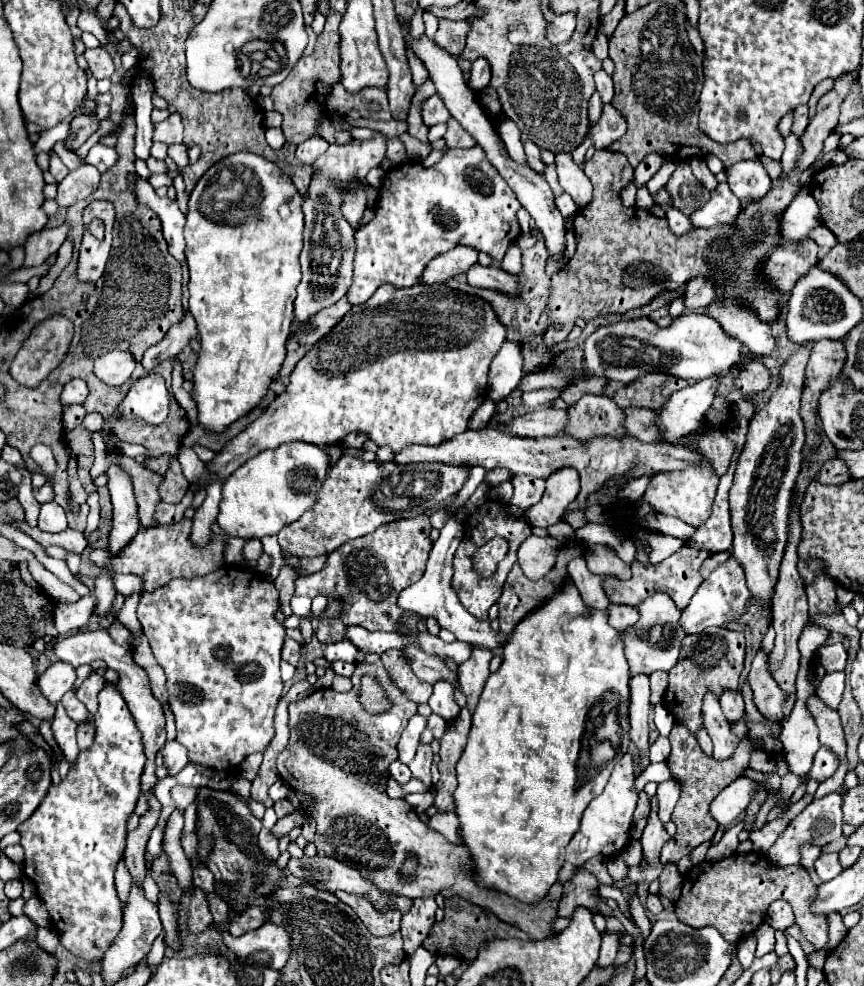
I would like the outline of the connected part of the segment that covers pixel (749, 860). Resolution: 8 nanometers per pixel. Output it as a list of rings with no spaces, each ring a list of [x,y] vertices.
[[[750,852],[746,856],[732,856],[720,862],[702,862],[694,866],[684,878],[682,896],[676,902],[676,908],[678,918],[684,924],[698,928],[714,926],[724,938],[736,936],[736,940],[728,942],[738,942],[742,934],[764,922],[768,902],[784,898],[796,910],[796,924],[802,928],[806,940],[810,940],[816,950],[822,950],[828,944],[828,922],[824,916],[814,916],[808,910],[808,902],[814,892],[816,884],[802,866],[772,866],[764,856]]]

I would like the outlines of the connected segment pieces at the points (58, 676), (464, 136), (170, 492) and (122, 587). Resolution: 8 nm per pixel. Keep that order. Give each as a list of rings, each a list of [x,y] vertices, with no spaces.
[[[56,662],[48,666],[42,674],[38,674],[36,688],[44,698],[48,698],[48,702],[56,704],[68,690],[72,690],[74,680],[76,680],[76,670],[66,662]]]
[[[454,118],[448,120],[448,132],[444,134],[444,138],[446,138],[448,148],[472,148],[474,146],[474,140],[470,138],[470,134],[462,130],[462,126]]]
[[[172,462],[170,470],[166,472],[166,480],[160,486],[160,496],[166,504],[178,504],[184,496],[184,492],[190,488],[190,482],[184,478],[180,464]]]
[[[116,574],[116,590],[122,594],[122,596],[132,596],[134,592],[136,594],[142,594],[144,592],[144,582],[140,576],[136,574]]]

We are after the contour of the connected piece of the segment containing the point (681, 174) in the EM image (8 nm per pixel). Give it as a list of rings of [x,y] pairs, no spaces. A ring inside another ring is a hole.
[[[688,162],[678,164],[678,168],[674,170],[664,188],[672,198],[672,206],[686,216],[696,212],[710,198],[710,190],[702,182],[696,184],[696,176],[692,174]]]

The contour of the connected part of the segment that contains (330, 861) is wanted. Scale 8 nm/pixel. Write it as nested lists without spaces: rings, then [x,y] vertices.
[[[304,856],[302,860],[290,858],[288,870],[294,876],[302,878],[306,884],[316,886],[318,890],[326,890],[326,892],[344,890],[350,894],[364,894],[366,898],[372,900],[376,908],[396,906],[402,912],[408,912],[413,904],[413,900],[406,896],[392,898],[388,894],[378,892],[378,888],[368,884],[356,870],[344,866],[334,858],[322,858],[322,856]]]

